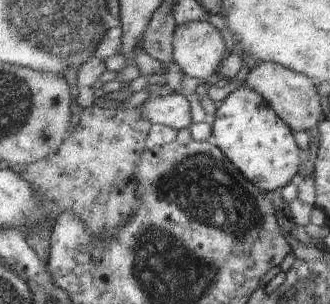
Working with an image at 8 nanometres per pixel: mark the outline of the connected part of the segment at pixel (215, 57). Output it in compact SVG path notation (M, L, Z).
M191 21L177 26L172 43L173 62L193 78L215 74L229 53L223 36L208 21Z

